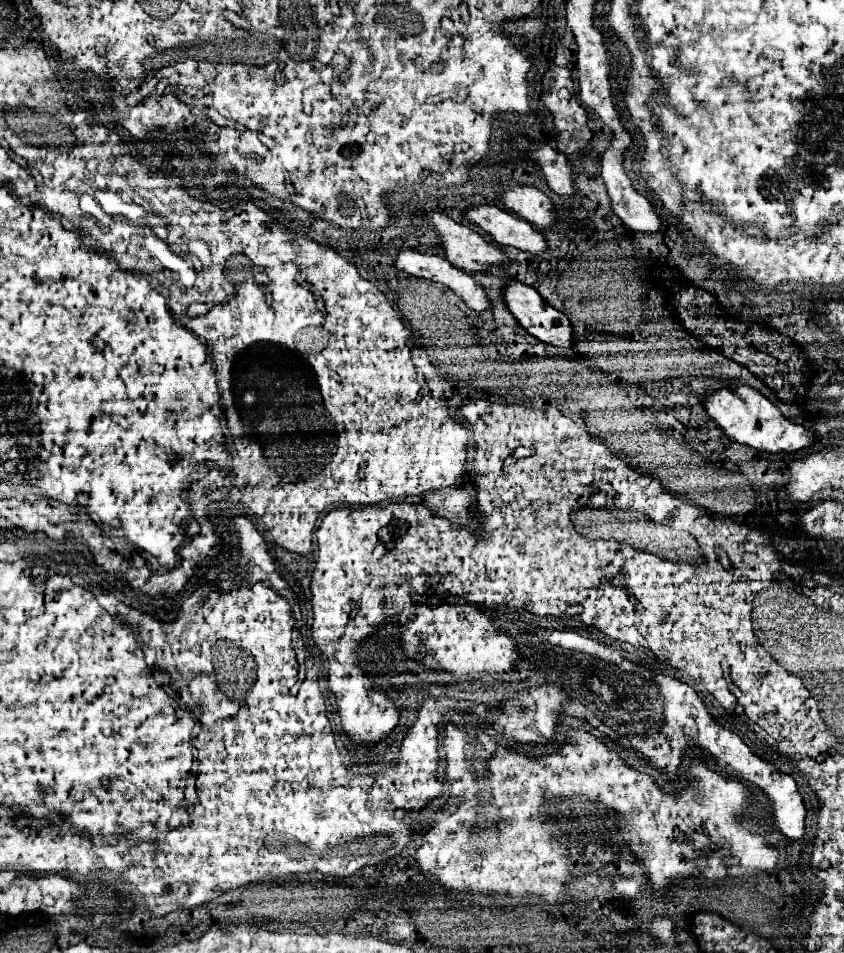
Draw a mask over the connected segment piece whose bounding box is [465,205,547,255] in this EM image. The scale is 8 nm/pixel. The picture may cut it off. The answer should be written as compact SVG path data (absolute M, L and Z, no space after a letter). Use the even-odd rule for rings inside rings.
M483 205L477 209L469 209L465 217L491 233L491 237L499 245L509 245L531 255L541 255L543 251L547 251L547 239L543 237L541 229L533 227L517 215L507 213L505 209Z

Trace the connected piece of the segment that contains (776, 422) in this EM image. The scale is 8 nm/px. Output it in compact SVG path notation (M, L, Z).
M733 385L733 387L721 389L713 395L707 395L705 409L731 439L739 441L741 445L749 445L757 451L765 451L765 453L773 453L773 455L775 453L795 453L795 451L807 449L819 441L819 437L811 429L785 419L783 413L769 399L765 399L759 391L755 391L747 385L739 385L739 387Z

